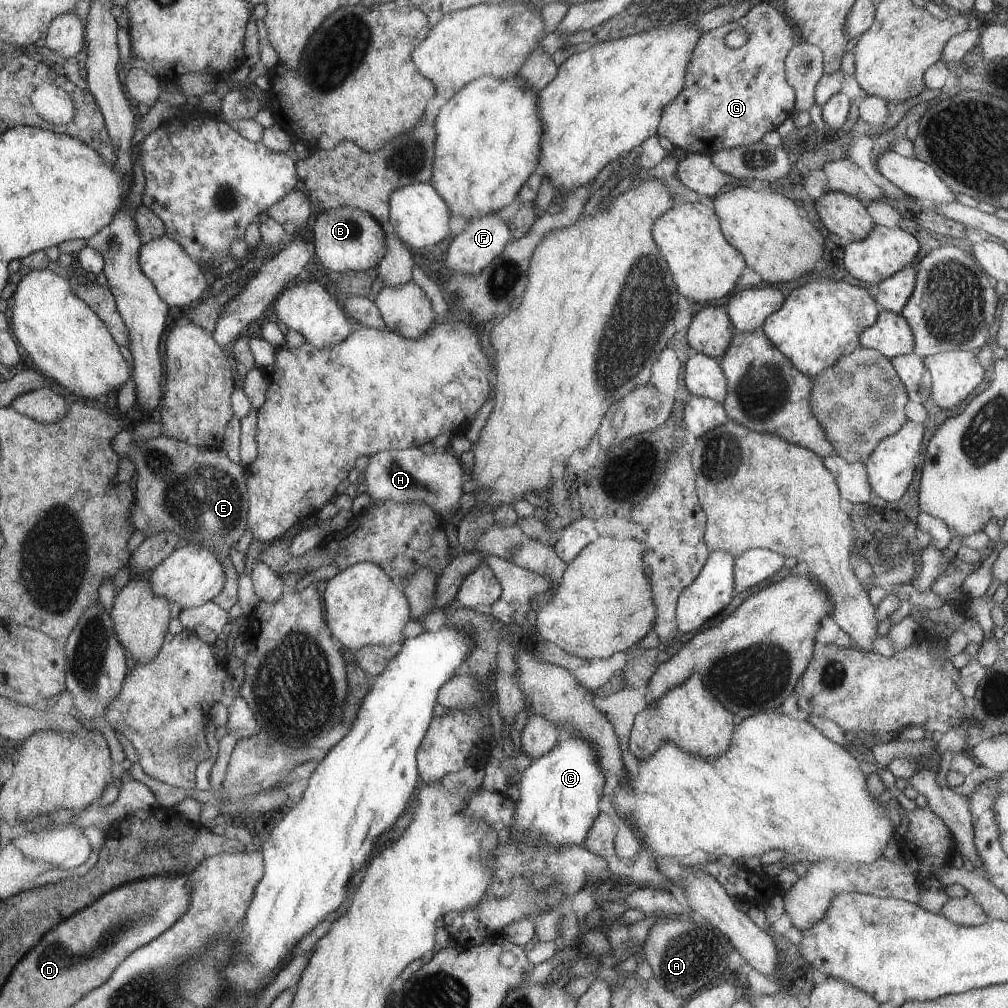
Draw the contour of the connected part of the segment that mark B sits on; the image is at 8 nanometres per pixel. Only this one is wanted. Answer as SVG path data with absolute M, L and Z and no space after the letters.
M343 205L325 209L313 220L314 254L329 271L368 271L373 272L378 262L386 254L384 227L367 211Z

